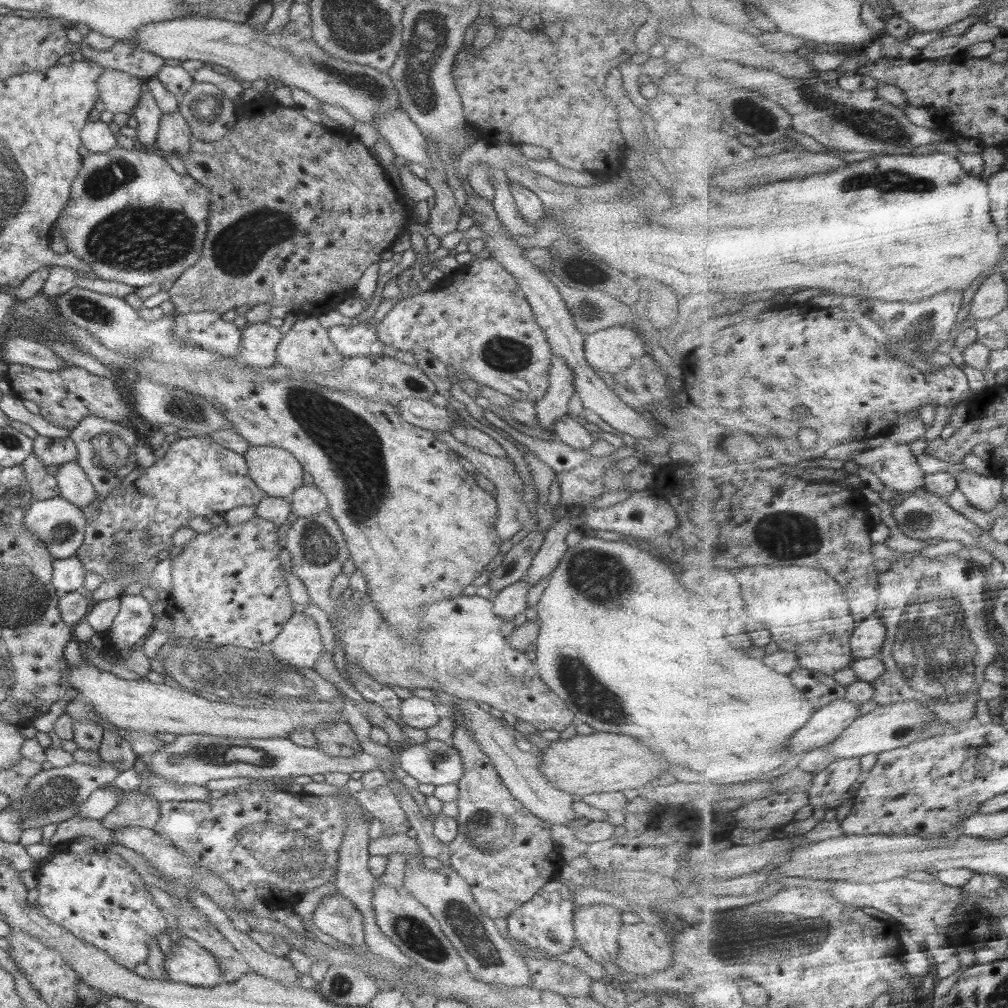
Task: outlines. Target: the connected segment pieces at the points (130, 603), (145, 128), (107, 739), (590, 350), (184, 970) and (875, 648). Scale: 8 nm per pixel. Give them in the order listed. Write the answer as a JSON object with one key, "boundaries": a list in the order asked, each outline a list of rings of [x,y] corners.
{"boundaries":[[[[141,594],[122,595],[119,599],[120,610],[108,629],[108,640],[117,646],[118,650],[128,651],[141,646],[144,638],[152,631],[156,618],[150,610],[150,603]]],[[[146,89],[140,93],[139,101],[133,108],[132,114],[138,122],[136,139],[143,144],[143,148],[150,149],[152,143],[157,140],[159,120],[163,115],[152,93]]],[[[117,731],[103,732],[103,740],[98,750],[100,759],[115,765],[117,771],[133,768],[137,755],[132,746]]],[[[612,326],[584,339],[585,359],[589,364],[611,375],[627,369],[636,359],[643,357],[644,344],[640,336],[624,326]]],[[[179,938],[164,960],[166,978],[190,986],[211,987],[224,982],[216,957],[194,940]]],[[[871,616],[859,623],[852,637],[852,648],[855,659],[881,657],[889,633],[882,617]]]]}

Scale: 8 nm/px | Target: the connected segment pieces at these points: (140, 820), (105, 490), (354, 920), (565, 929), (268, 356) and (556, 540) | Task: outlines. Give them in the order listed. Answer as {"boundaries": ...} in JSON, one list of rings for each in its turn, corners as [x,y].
{"boundaries":[[[[113,782],[100,790],[112,790],[118,796],[118,805],[102,820],[102,826],[112,829],[118,826],[140,826],[153,829],[160,818],[160,802],[150,794],[138,791],[122,791]]],[[[94,415],[85,416],[70,431],[69,437],[75,442],[78,450],[76,462],[94,486],[98,499],[104,500],[121,484],[121,480],[137,467],[136,434],[125,424],[104,420]]],[[[326,897],[316,906],[313,923],[344,945],[365,948],[362,913],[353,902],[344,898]]],[[[552,879],[528,901],[524,901],[507,916],[507,928],[510,938],[525,947],[557,958],[560,954],[570,952],[578,943],[573,929],[573,893],[558,879]]],[[[256,322],[242,331],[239,359],[250,367],[271,367],[276,364],[276,347],[282,338],[279,328],[268,322]]],[[[570,507],[568,516],[554,522],[546,531],[544,542],[531,560],[530,568],[523,579],[529,588],[538,580],[550,577],[569,548],[566,543],[570,531],[578,527],[580,508]]]]}

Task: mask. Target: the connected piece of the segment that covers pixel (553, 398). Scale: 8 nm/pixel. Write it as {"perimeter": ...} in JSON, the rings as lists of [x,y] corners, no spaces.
{"perimeter":[[[553,352],[549,370],[549,387],[546,394],[536,403],[535,409],[539,423],[555,438],[556,442],[560,440],[553,430],[553,422],[569,413],[569,400],[576,394],[574,379],[574,371],[559,354]]]}

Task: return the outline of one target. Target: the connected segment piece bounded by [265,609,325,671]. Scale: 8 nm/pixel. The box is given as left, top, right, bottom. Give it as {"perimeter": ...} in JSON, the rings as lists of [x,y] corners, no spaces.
{"perimeter":[[[298,609],[265,649],[280,662],[314,671],[314,664],[325,651],[318,629],[316,621]]]}

